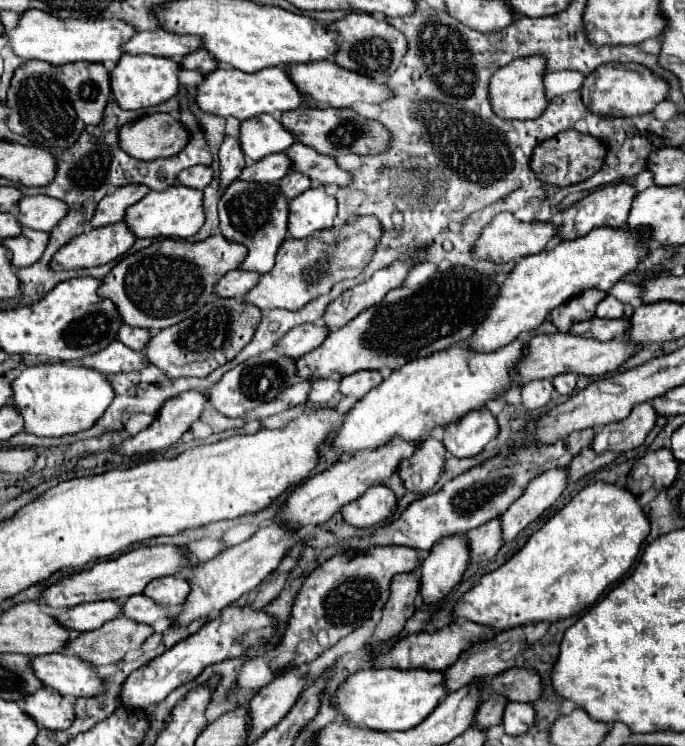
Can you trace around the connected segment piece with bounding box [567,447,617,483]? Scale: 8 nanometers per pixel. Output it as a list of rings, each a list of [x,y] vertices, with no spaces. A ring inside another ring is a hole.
[[[591,447],[583,449],[577,457],[573,457],[573,461],[569,463],[569,471],[567,471],[567,483],[575,483],[577,479],[581,479],[583,475],[591,473],[591,471],[597,471],[605,465],[609,465],[617,455],[607,451],[607,453],[595,453],[591,451]]]

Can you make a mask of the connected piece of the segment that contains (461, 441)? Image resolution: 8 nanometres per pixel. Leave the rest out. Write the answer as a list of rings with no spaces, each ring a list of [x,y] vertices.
[[[487,407],[475,409],[445,427],[445,449],[455,457],[473,457],[499,435],[499,425]]]

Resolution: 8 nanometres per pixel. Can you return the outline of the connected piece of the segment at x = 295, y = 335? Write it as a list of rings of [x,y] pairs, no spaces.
[[[299,325],[293,327],[291,331],[287,331],[281,339],[279,339],[279,347],[283,351],[285,357],[291,359],[299,359],[301,355],[313,351],[315,347],[319,347],[323,343],[323,339],[327,337],[327,329],[323,325]]]

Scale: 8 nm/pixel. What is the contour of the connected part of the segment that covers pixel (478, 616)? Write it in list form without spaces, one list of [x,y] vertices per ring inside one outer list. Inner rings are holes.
[[[595,481],[531,535],[525,547],[503,567],[483,575],[455,605],[455,619],[465,617],[503,631],[527,623],[555,623],[579,615],[611,583],[627,573],[647,535],[649,521],[639,505],[639,497],[615,483]]]

